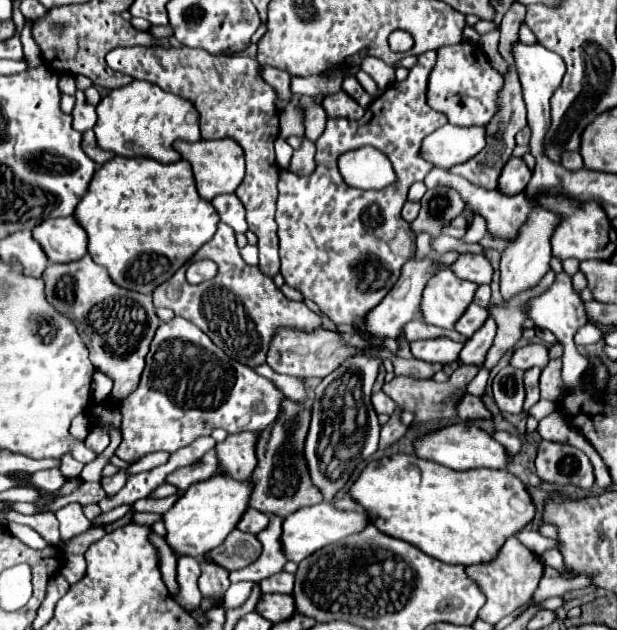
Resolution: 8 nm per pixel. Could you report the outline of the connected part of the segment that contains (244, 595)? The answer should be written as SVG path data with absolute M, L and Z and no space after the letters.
M240 582L240 584L232 584L228 590L226 590L226 598L224 598L224 608L226 610L232 610L232 608L240 608L244 606L244 602L248 600L252 588L256 584L254 582Z

